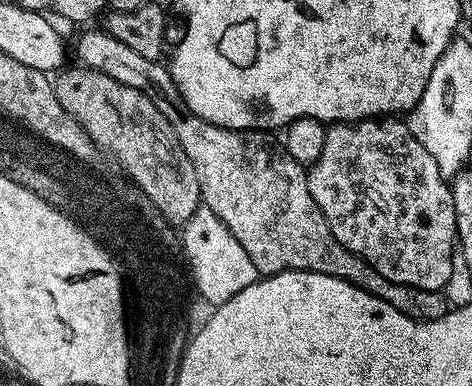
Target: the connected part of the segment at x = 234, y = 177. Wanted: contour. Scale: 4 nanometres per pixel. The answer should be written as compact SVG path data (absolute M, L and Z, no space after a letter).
M86 28L82 35L78 38L78 58L83 67L88 70L101 70L102 73L112 76L112 80L120 80L120 84L128 84L128 88L136 88L144 96L148 96L148 100L152 100L152 104L156 104L160 116L164 116L164 120L168 120L168 124L172 124L172 128L176 132L176 140L178 146L184 148L184 156L188 156L188 160L192 160L192 168L196 168L196 180L200 184L200 192L202 193L202 201L212 212L216 212L216 216L220 216L222 223L228 228L228 232L232 232L232 236L236 236L236 240L240 244L240 248L244 248L244 252L248 252L248 260L252 260L252 264L256 264L259 275L269 276L279 274L285 270L307 270L308 272L320 272L324 276L336 276L340 280L344 280L353 286L359 286L361 290L366 290L374 298L384 300L388 304L392 304L392 308L396 308L396 312L404 312L404 316L415 318L421 322L431 322L432 320L440 320L440 316L444 316L448 309L447 299L444 293L436 290L425 290L424 288L412 288L408 284L396 284L392 280L388 280L384 276L380 276L380 272L376 272L376 268L372 268L360 256L356 256L348 248L344 248L344 244L340 244L340 240L336 240L336 236L332 236L332 228L328 228L328 224L324 220L324 212L320 212L320 208L316 204L316 200L312 200L310 189L306 183L308 177L307 171L296 160L292 160L292 156L288 156L285 145L281 141L274 139L275 135L270 132L260 130L229 130L228 128L220 128L211 122L205 122L200 116L196 116L188 108L188 104L184 104L182 99L182 91L176 88L176 84L172 80L169 69L161 61L153 62L152 60L144 60L144 56L140 56L140 52L136 52L136 48L128 48L128 44L124 44L120 40L116 40L116 36L107 34L105 29L90 30L94 28Z

